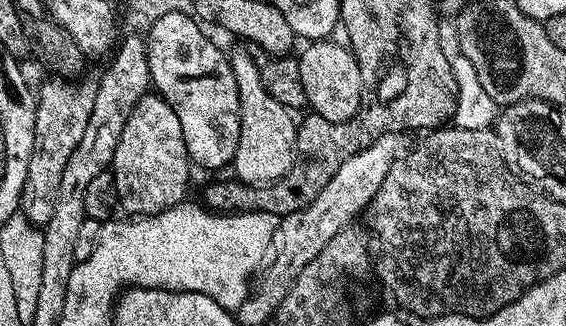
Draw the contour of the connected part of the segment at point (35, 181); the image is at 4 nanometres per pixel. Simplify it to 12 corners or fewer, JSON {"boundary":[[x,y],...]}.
{"boundary":[[97,82],[36,91],[21,214],[45,225],[92,117]]}

